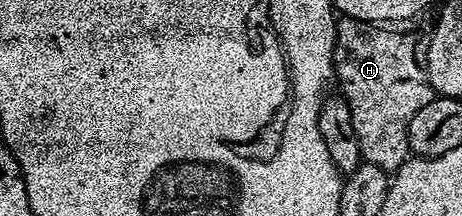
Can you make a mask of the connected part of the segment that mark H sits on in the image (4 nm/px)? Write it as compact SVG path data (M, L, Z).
M342 17L337 23L333 68L335 71L335 82L341 85L341 87L339 87L339 93L342 98L347 100L347 104L349 105L351 124L355 124L355 136L359 136L359 148L361 149L362 159L371 164L375 164L379 168L383 168L386 172L397 171L411 154L409 148L409 125L411 124L411 116L415 116L415 112L419 112L419 108L423 108L423 104L427 104L429 99L434 97L433 90L429 86L429 79L425 76L422 59L419 57L419 46L417 50L416 44L413 43L412 36L404 34L401 28L390 28L385 24L361 22L358 18Z

